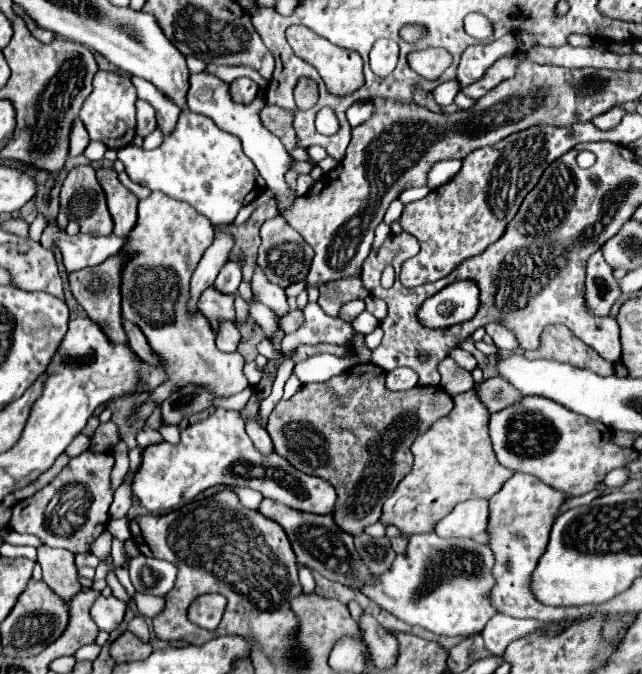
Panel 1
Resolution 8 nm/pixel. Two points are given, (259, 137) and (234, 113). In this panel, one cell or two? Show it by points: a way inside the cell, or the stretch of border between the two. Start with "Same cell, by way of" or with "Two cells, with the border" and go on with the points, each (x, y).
Same cell, by way of (247, 125)

